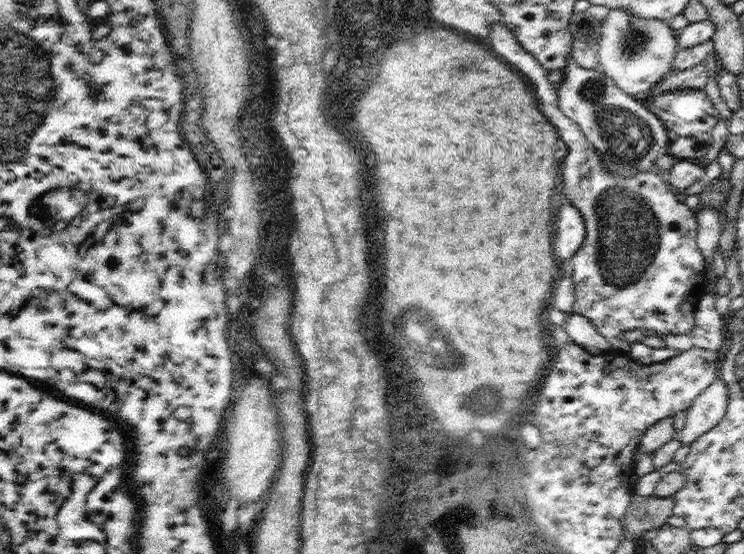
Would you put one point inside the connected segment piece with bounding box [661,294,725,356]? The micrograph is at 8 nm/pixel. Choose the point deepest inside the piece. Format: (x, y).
(706, 336)

